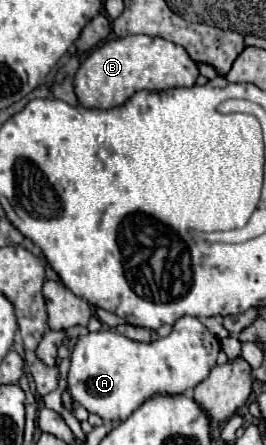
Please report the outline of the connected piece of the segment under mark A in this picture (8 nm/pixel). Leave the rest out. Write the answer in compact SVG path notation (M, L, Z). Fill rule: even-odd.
M194 316L178 318L168 336L158 338L150 344L130 340L116 330L88 332L78 338L78 342L72 350L72 364L68 370L68 390L76 402L80 402L88 412L98 414L104 422L124 420L146 398L150 398L154 394L162 394L162 392L184 394L186 390L194 388L198 382L202 382L208 376L210 368L216 364L218 352L220 352L220 340Z

